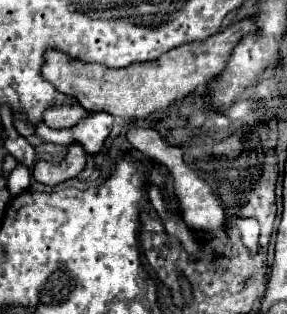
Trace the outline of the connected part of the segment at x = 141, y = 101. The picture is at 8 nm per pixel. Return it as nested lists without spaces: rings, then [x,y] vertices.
[[[247,18],[207,38],[207,42],[183,44],[165,52],[157,60],[131,64],[121,70],[111,70],[99,64],[81,64],[77,60],[69,60],[63,52],[49,50],[45,54],[43,78],[59,92],[75,96],[79,104],[91,112],[107,112],[119,118],[147,118],[157,110],[165,110],[173,100],[187,96],[197,86],[205,86],[211,78],[219,76],[237,42],[251,32],[255,32],[255,24]]]

